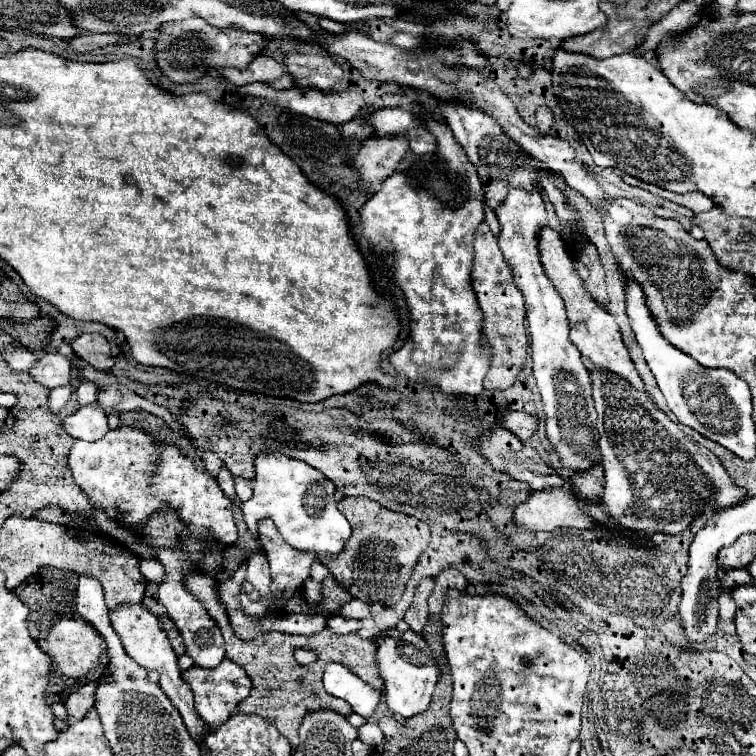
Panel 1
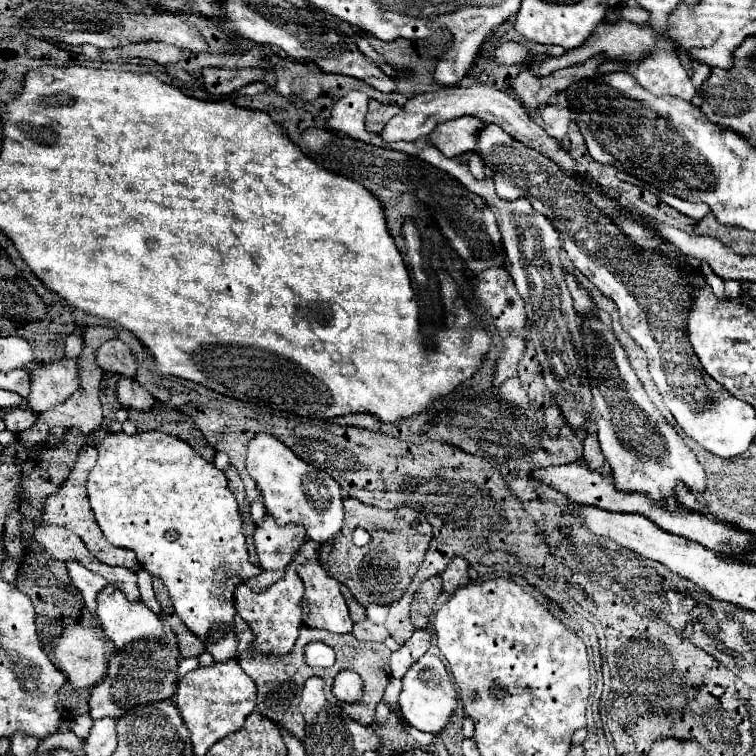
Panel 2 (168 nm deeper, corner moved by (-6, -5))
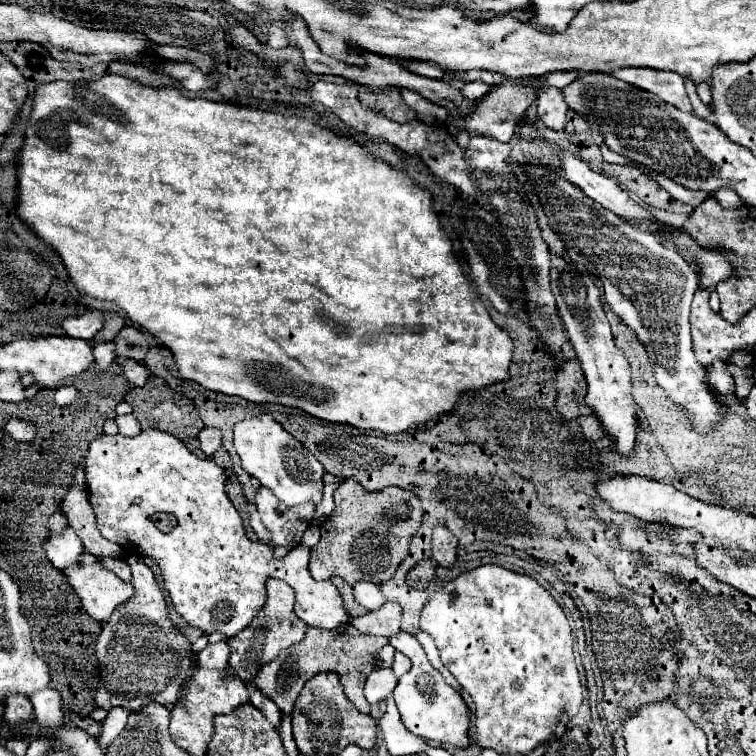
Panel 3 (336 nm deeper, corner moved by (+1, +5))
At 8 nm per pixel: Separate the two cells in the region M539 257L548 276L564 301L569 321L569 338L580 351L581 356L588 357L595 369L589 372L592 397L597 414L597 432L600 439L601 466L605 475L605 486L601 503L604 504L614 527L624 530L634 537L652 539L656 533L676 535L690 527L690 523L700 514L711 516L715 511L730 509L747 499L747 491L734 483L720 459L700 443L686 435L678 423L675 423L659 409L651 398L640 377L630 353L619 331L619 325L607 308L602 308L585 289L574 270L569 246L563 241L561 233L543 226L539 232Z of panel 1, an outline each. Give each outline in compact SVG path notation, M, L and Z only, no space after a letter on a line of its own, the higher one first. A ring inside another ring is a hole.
M543 226L539 232L539 257L548 276L564 301L567 318L569 321L569 338L572 344L580 351L581 356L588 357L597 369L612 372L623 377L634 389L651 397L642 377L640 377L630 353L619 331L619 325L614 320L607 308L602 308L585 289L583 281L580 280L574 270L569 246L563 241L561 233L556 233L550 227Z
M592 369L589 372L592 397L597 414L597 432L600 439L601 466L605 475L605 486L601 503L604 504L614 527L634 537L652 539L656 533L676 535L690 527L700 514L711 516L715 511L730 509L747 499L747 491L734 483L720 459L700 443L686 435L659 409L651 397L637 391L615 373Z

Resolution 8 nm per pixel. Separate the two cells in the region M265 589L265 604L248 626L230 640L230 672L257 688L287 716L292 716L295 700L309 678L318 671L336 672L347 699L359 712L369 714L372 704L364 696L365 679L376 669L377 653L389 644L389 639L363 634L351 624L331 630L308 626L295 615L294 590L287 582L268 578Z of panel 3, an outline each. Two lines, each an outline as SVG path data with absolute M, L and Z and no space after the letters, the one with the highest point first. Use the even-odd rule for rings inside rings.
M268 578L265 585L266 602L248 626L230 640L229 669L243 682L250 684L253 676L263 664L278 658L279 654L289 646L303 640L308 624L295 615L294 590L287 582L278 578Z
M343 624L331 630L308 626L303 640L283 650L278 658L263 664L253 676L250 685L257 688L268 700L275 702L281 713L292 716L295 700L307 680L318 671L336 672L347 699L359 712L369 714L372 704L364 696L365 679L376 669L377 653L387 644L387 637L363 634L355 627L351 627L351 624Z

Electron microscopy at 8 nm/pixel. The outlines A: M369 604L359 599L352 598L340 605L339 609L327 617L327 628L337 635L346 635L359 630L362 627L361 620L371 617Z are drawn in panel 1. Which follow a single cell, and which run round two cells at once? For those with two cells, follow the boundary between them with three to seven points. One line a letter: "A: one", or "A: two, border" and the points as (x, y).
A: two, border (334, 614), (342, 617), (355, 617), (360, 620)

